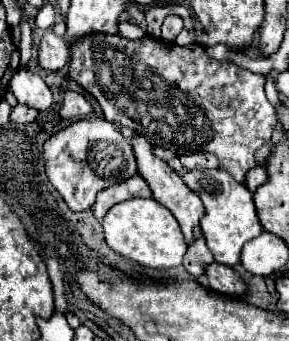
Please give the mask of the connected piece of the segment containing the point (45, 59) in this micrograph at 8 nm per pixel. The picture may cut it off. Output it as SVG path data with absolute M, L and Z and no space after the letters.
M46 30L40 42L38 62L46 70L62 70L70 62L70 48L66 40L56 36L52 30Z

